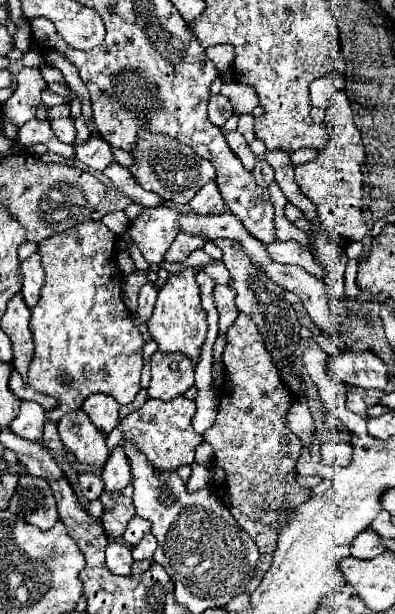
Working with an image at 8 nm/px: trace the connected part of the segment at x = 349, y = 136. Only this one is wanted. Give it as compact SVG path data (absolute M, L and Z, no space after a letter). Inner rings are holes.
M340 89L328 99L324 119L330 141L318 153L316 161L296 167L296 183L302 193L316 205L318 219L332 237L337 236L347 241L360 241L368 233L364 221L364 185L362 185L362 165L366 159L362 135L354 125L354 113L350 99Z

